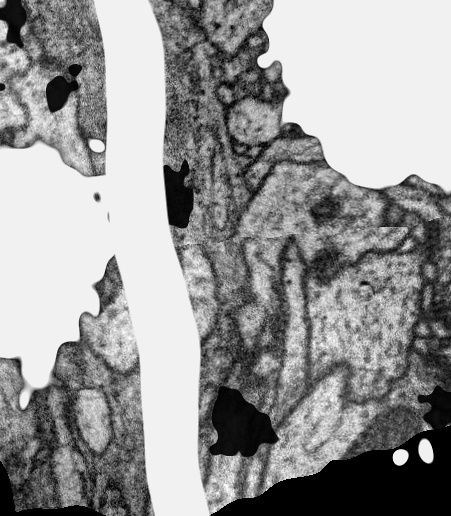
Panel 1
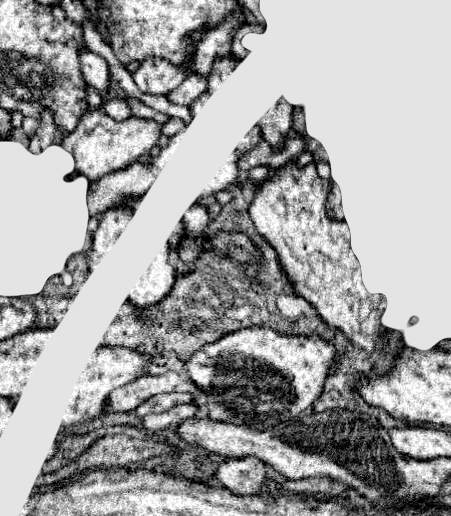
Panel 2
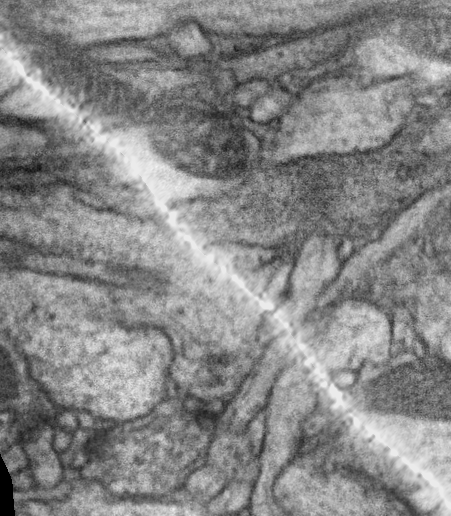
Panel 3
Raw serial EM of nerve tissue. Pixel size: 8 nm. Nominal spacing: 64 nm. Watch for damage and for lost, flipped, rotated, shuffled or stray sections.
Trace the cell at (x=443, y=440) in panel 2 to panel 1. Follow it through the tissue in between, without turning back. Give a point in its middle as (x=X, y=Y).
(x=92, y=415)

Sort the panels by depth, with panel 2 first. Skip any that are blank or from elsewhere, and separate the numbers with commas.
2, 3, 1

